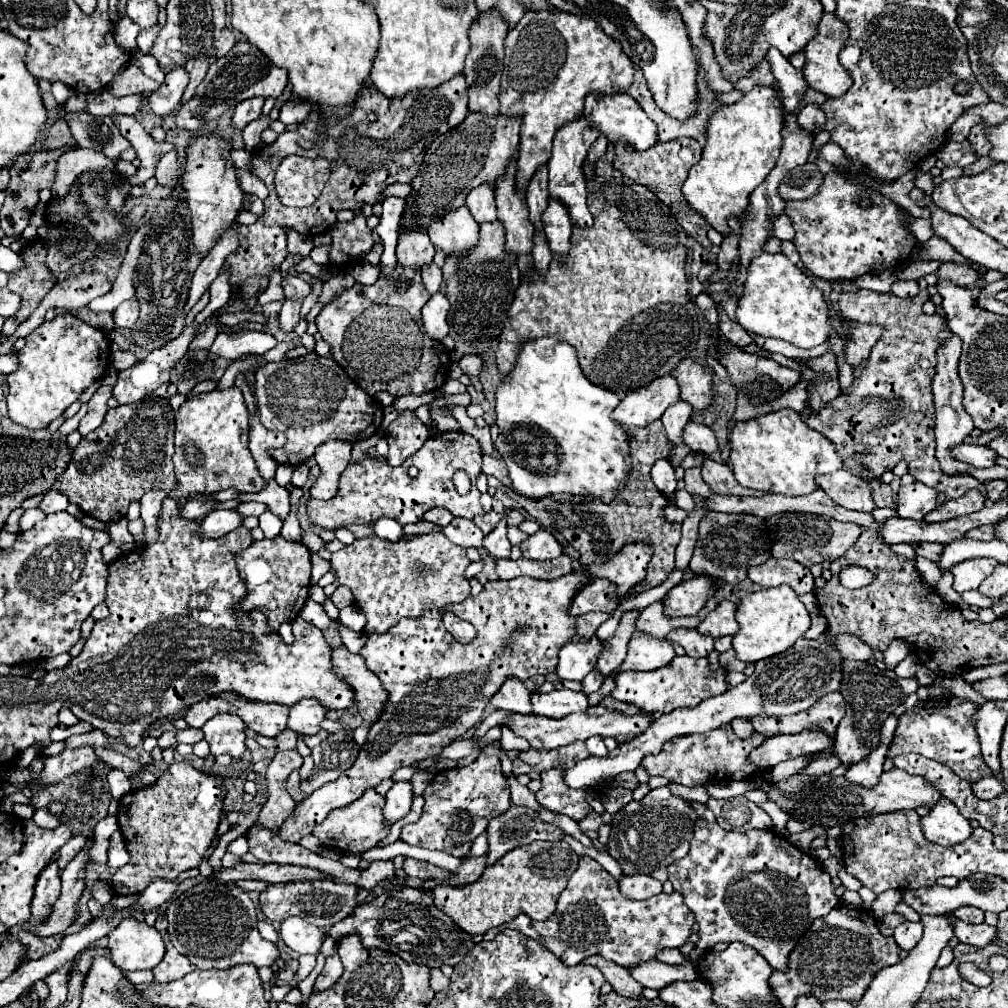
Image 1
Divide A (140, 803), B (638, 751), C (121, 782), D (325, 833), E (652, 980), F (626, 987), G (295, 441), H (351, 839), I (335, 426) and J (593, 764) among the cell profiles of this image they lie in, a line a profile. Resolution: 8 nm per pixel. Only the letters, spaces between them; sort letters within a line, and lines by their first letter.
A
B J
C
D H
E
F
G I

